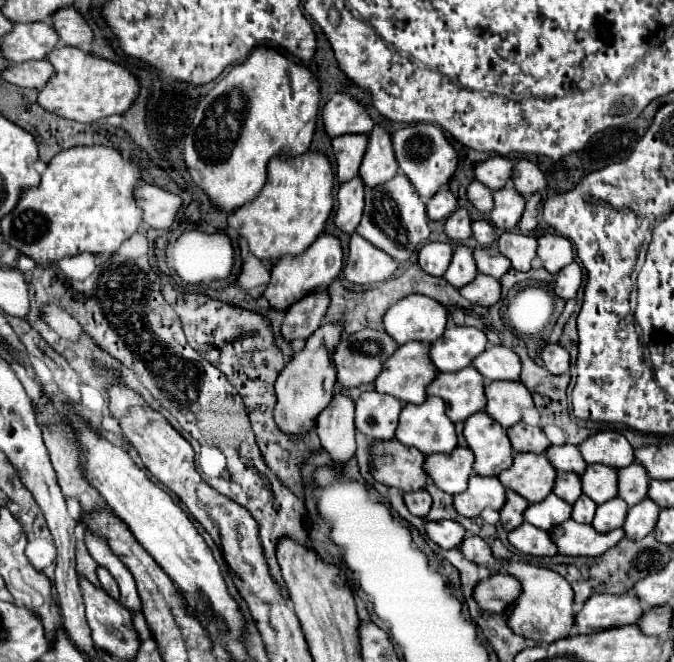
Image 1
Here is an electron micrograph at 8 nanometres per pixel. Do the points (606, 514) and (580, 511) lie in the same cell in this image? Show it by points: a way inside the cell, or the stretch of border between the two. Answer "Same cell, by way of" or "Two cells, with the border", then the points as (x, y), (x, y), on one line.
Two cells, with the border (592, 525), (594, 516), (596, 515), (597, 505)

